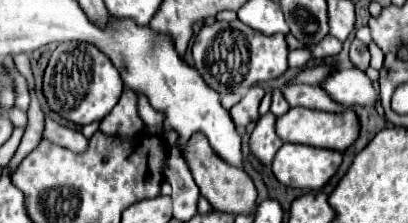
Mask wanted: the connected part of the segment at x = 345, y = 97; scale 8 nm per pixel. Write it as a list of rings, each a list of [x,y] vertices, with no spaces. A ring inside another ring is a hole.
[[[356,67],[340,69],[338,73],[330,75],[330,79],[322,83],[322,89],[326,89],[330,97],[346,107],[374,107],[378,103],[378,91],[374,89],[372,81]]]

